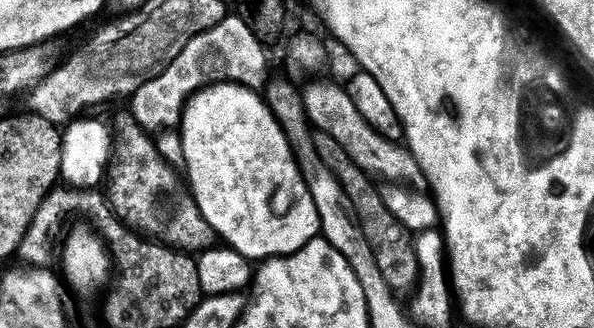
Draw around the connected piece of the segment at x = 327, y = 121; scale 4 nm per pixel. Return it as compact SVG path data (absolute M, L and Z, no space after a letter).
M313 86L304 91L305 111L309 114L309 121L320 133L331 136L331 140L339 140L343 152L351 156L351 160L371 176L382 174L385 180L396 180L401 184L413 184L416 178L422 177L419 164L413 155L409 153L404 145L389 142L382 136L376 134L363 120L361 113L355 108L348 89L328 90L325 86Z

